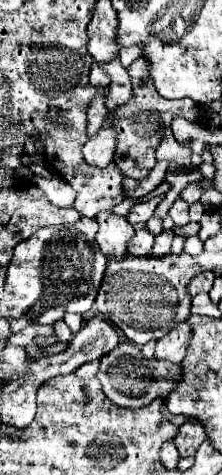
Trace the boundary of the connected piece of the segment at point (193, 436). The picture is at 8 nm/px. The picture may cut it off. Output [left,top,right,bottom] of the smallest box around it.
[175,420,205,458]

